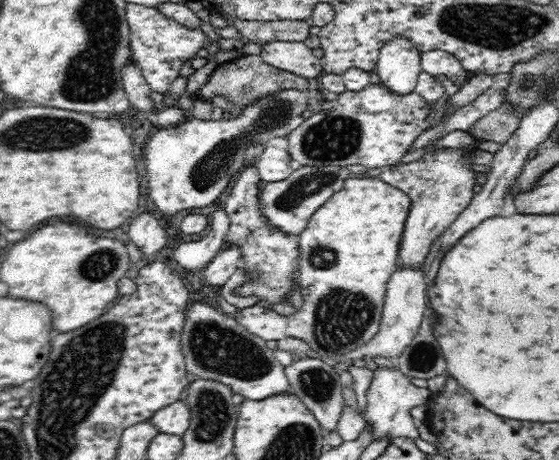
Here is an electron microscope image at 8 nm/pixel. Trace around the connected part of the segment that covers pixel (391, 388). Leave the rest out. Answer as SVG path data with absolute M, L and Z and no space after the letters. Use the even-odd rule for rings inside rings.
M378 367L373 374L371 386L367 390L367 406L361 414L364 417L365 426L370 427L370 435L372 435L370 442L402 437L418 438L417 421L410 415L410 409L414 408L414 406L426 404L434 393L412 385L406 375L398 368L386 369Z

